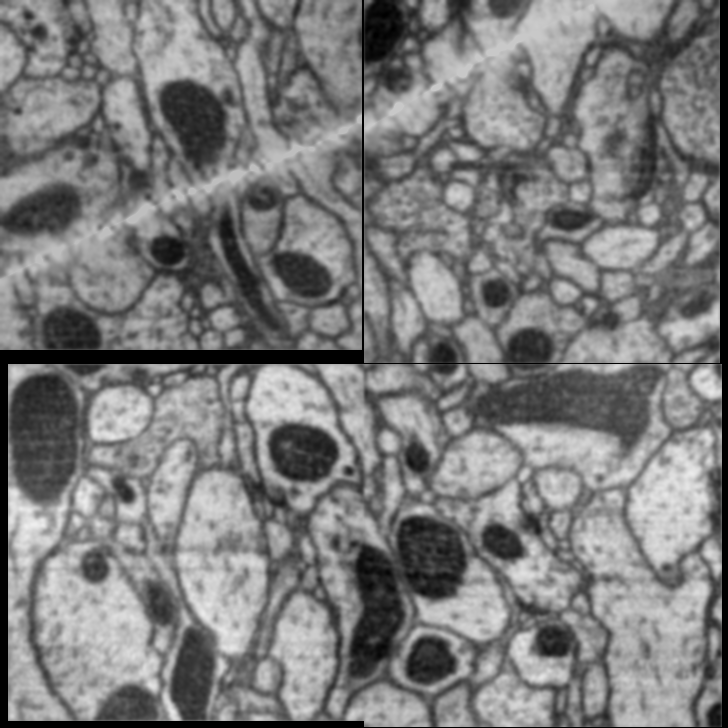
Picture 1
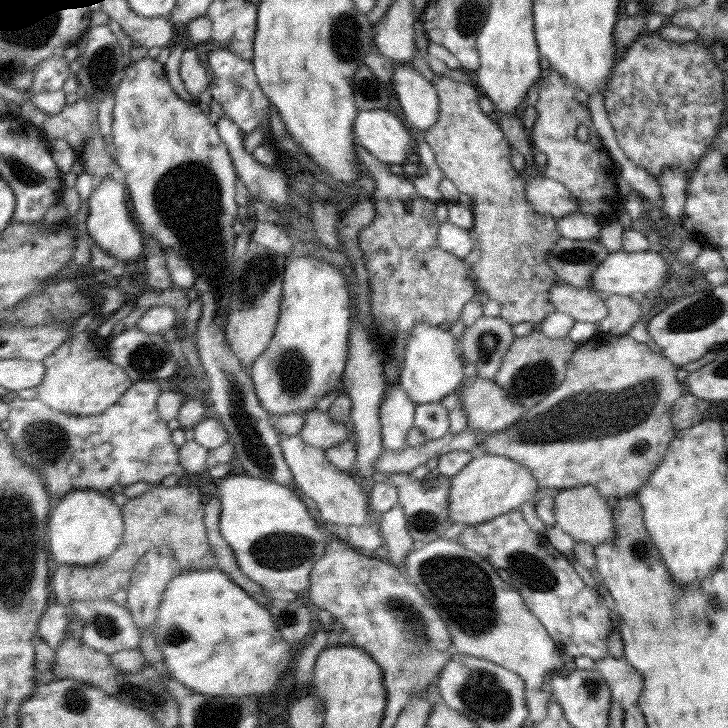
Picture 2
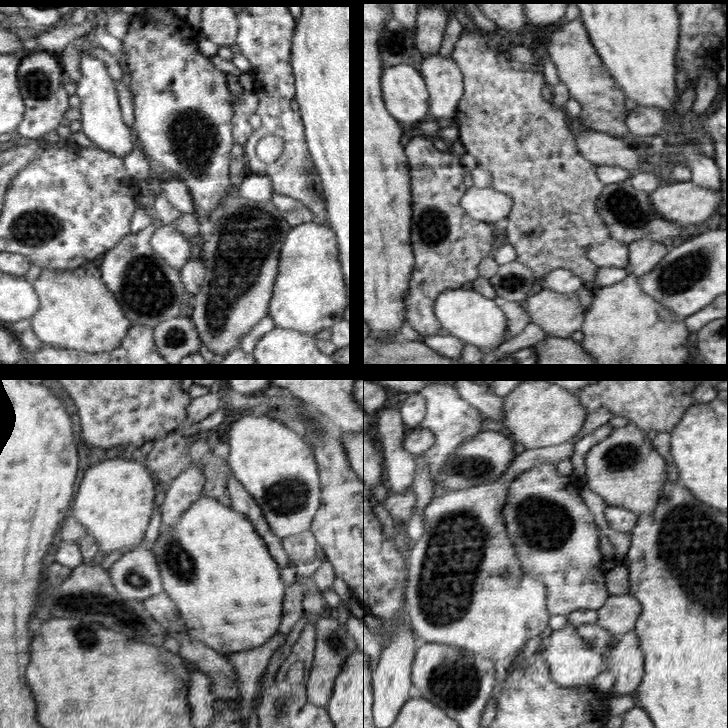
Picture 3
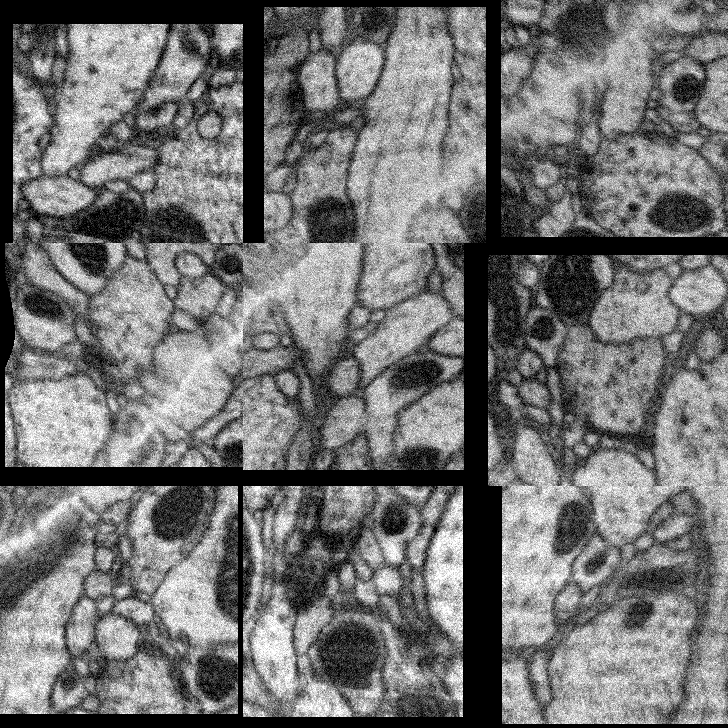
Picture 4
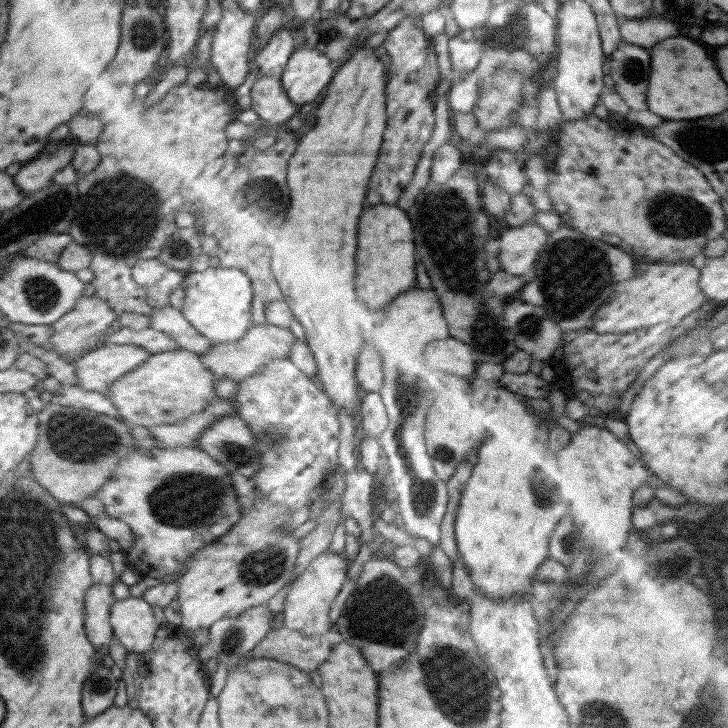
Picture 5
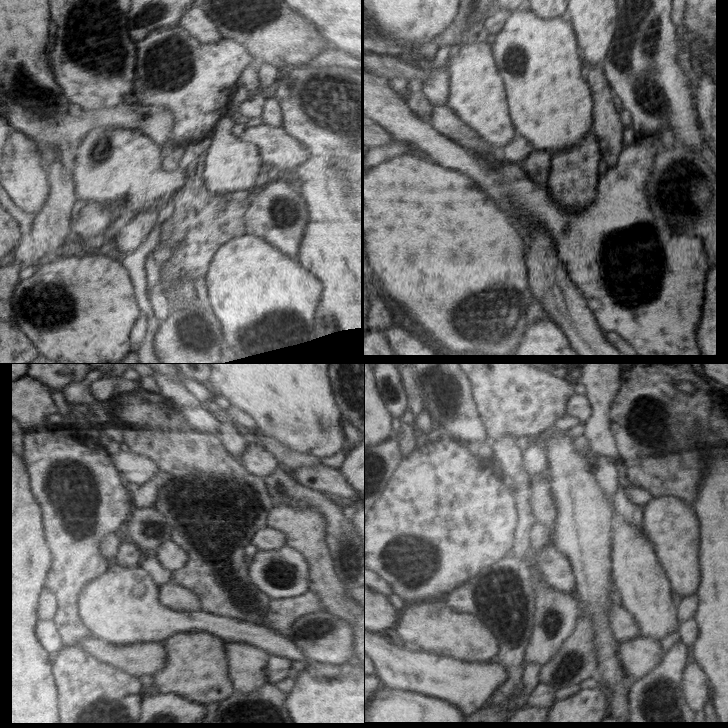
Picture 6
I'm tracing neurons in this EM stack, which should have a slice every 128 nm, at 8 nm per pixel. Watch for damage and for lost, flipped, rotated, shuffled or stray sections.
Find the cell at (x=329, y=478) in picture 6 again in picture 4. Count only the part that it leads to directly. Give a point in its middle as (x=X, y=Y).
(x=110, y=166)

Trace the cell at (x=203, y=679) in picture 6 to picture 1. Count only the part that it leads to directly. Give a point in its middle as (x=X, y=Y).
(x=483, y=461)

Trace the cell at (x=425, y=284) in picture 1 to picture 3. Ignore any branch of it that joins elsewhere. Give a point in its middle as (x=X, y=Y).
(x=467, y=315)

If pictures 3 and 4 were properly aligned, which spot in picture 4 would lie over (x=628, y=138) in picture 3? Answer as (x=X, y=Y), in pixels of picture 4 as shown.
(x=125, y=144)

